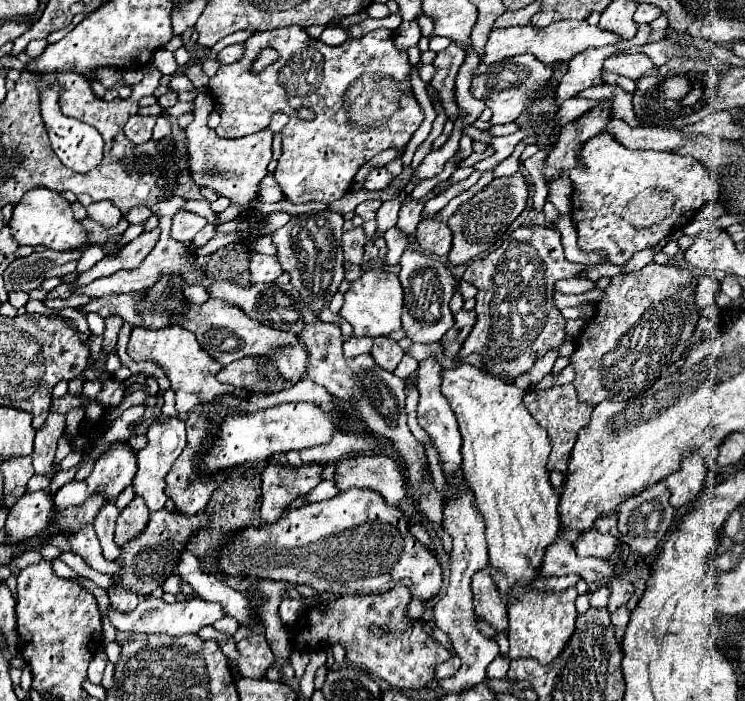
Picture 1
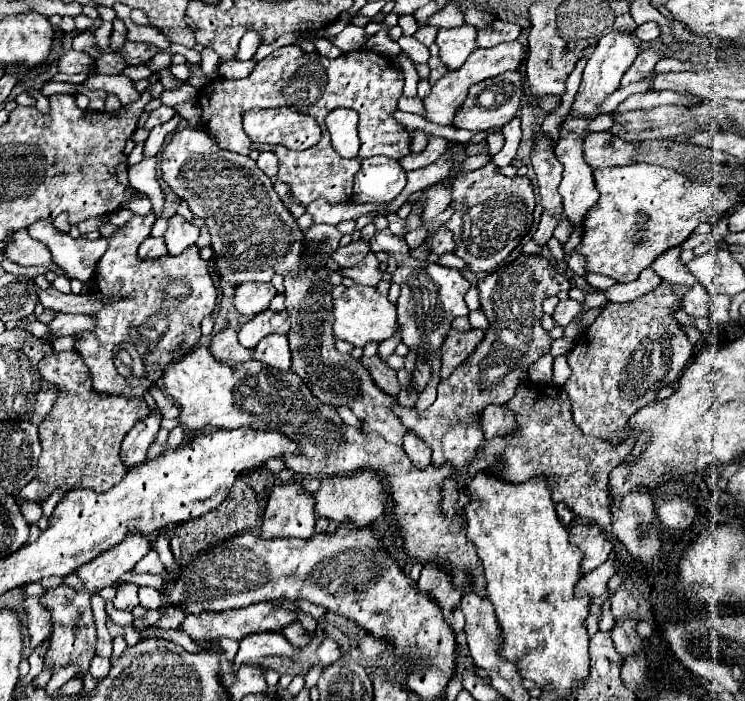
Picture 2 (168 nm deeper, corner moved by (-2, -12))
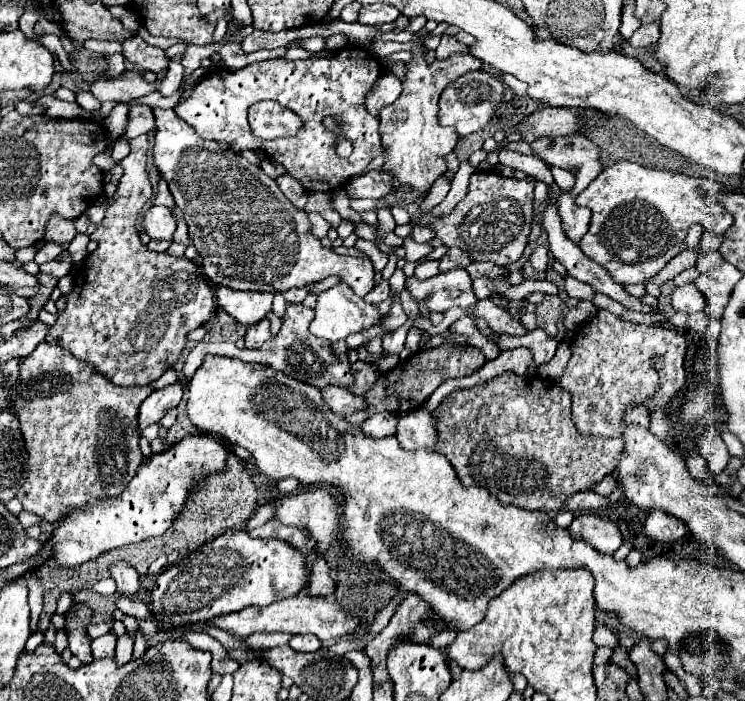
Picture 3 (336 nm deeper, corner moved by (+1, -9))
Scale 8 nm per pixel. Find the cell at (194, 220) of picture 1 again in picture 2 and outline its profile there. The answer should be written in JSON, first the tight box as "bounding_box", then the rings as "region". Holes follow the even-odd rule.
{"bounding_box":[163,214,199,254],"region":[[[173,214],[169,218],[169,226],[167,226],[167,232],[163,234],[165,238],[165,244],[167,244],[167,250],[169,254],[181,254],[185,248],[189,248],[191,244],[195,244],[199,236],[199,228],[189,224],[183,216],[179,214]]]}

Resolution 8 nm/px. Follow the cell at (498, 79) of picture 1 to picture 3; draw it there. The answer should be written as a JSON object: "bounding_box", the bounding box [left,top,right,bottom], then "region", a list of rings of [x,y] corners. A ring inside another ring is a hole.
{"bounding_box":[438,71,506,137],"region":[[[476,71],[468,73],[466,77],[460,77],[452,85],[448,85],[440,97],[440,113],[438,113],[440,125],[454,127],[454,131],[460,137],[482,129],[492,121],[492,117],[500,109],[500,103],[504,99],[504,89],[506,89],[504,81],[488,71]]]}

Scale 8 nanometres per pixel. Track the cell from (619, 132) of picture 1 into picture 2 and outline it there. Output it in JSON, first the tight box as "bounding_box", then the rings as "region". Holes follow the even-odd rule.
{"bounding_box":[583,132,633,170],"region":[[[589,132],[583,136],[583,156],[593,170],[631,164],[633,154],[633,144],[613,136],[611,132]]]}

